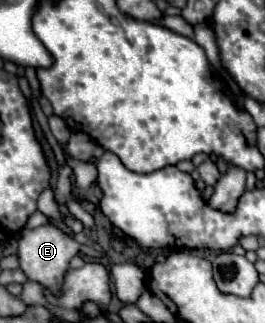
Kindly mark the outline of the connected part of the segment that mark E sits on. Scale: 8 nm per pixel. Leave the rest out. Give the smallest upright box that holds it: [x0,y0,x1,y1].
[18,223,82,293]

